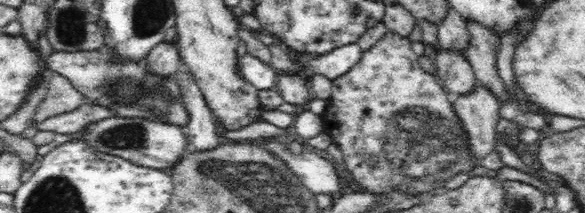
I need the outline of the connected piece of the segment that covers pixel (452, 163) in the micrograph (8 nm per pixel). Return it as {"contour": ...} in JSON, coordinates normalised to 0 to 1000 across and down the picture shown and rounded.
{"contour":[[[665,146],[632,235],[622,244],[617,282],[598,333],[568,380],[568,441],[562,451],[556,610],[564,610],[569,667],[585,695],[591,789],[615,873],[636,901],[663,911],[670,873],[691,892],[728,892],[745,836],[766,836],[773,808],[800,798],[800,723],[793,704],[790,629],[783,601],[783,540],[766,479],[762,418],[749,394],[749,366],[716,310],[716,272],[703,230],[703,197],[682,160]]]}

